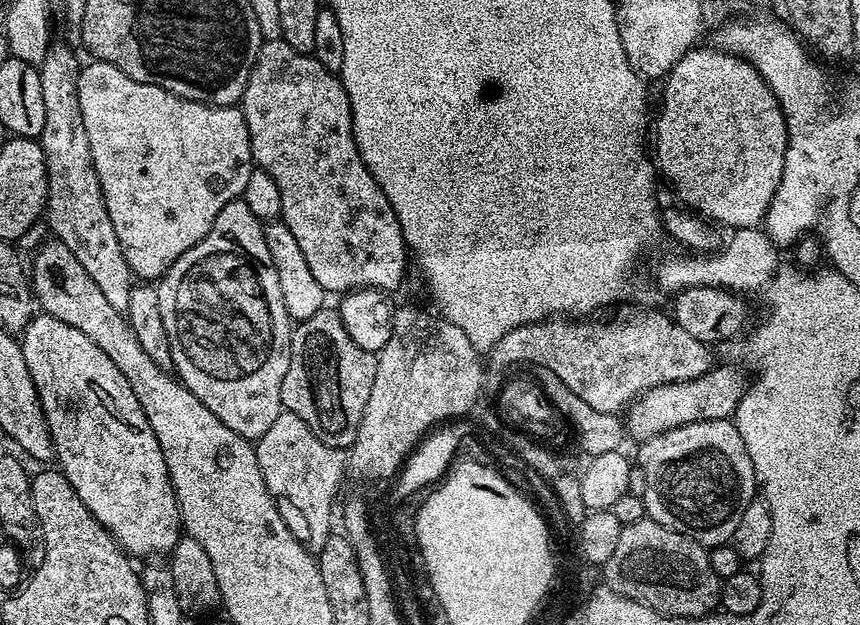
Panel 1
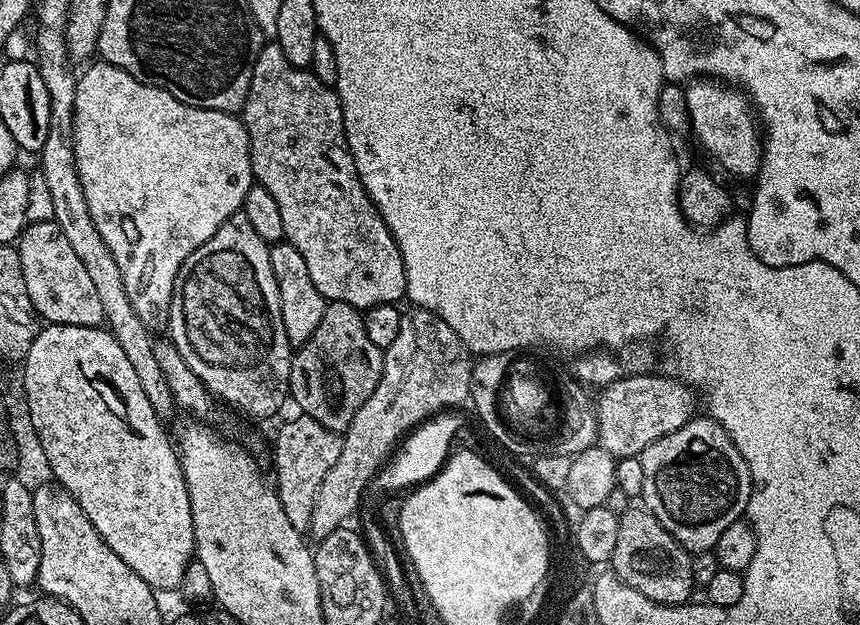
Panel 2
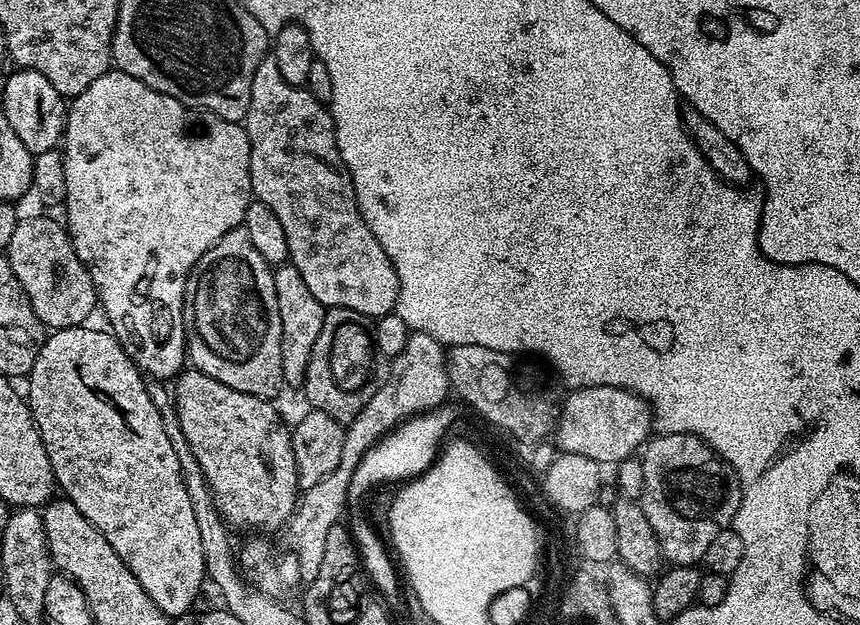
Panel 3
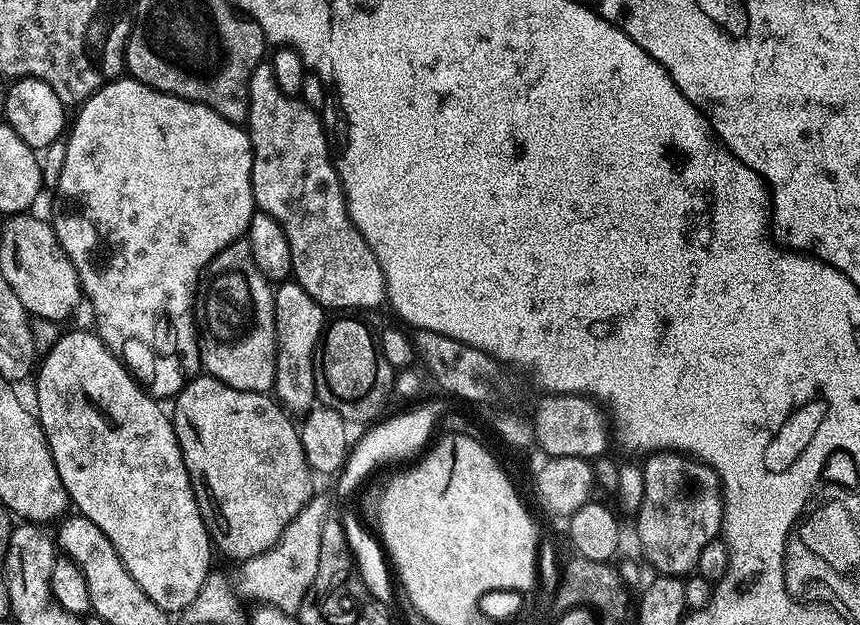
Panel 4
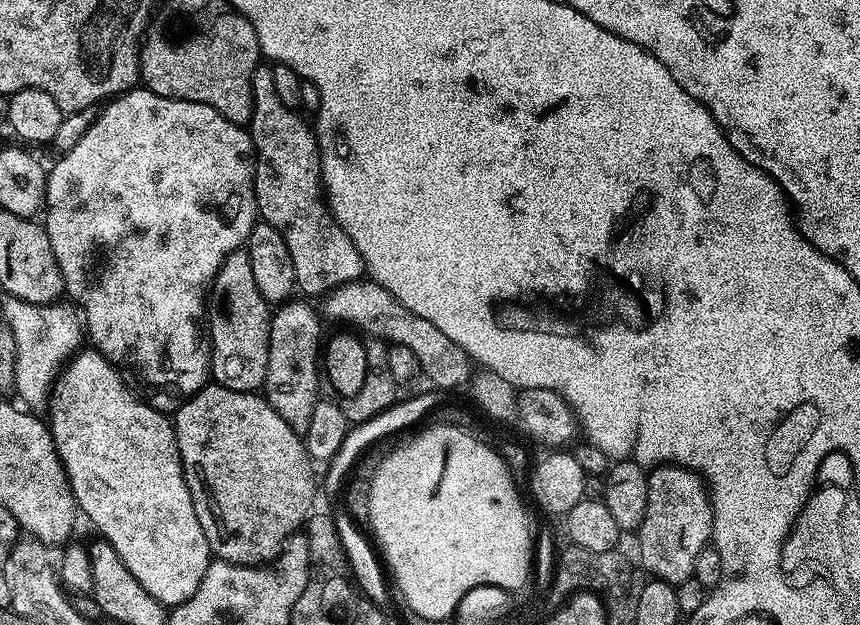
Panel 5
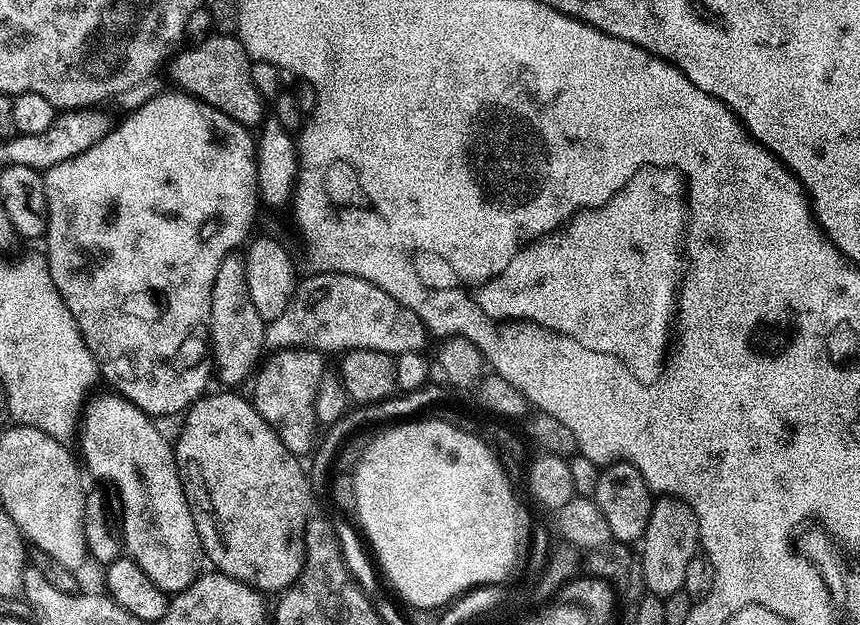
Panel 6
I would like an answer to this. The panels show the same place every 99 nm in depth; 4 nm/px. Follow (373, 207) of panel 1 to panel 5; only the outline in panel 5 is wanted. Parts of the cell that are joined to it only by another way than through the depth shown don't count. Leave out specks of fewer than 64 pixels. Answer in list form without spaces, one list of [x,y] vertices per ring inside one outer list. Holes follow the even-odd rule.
[[[256,67],[252,75],[252,123],[250,125],[254,153],[252,181],[256,195],[256,211],[263,223],[274,226],[274,230],[282,234],[282,242],[286,242],[286,250],[290,250],[290,262],[294,262],[294,274],[299,291],[322,296],[338,285],[361,279],[365,271],[358,250],[328,211],[328,205],[322,195],[320,147],[316,144],[313,125],[309,121],[307,124],[303,118],[305,119],[297,109],[282,106],[282,98],[278,98],[274,90],[271,67]]]

